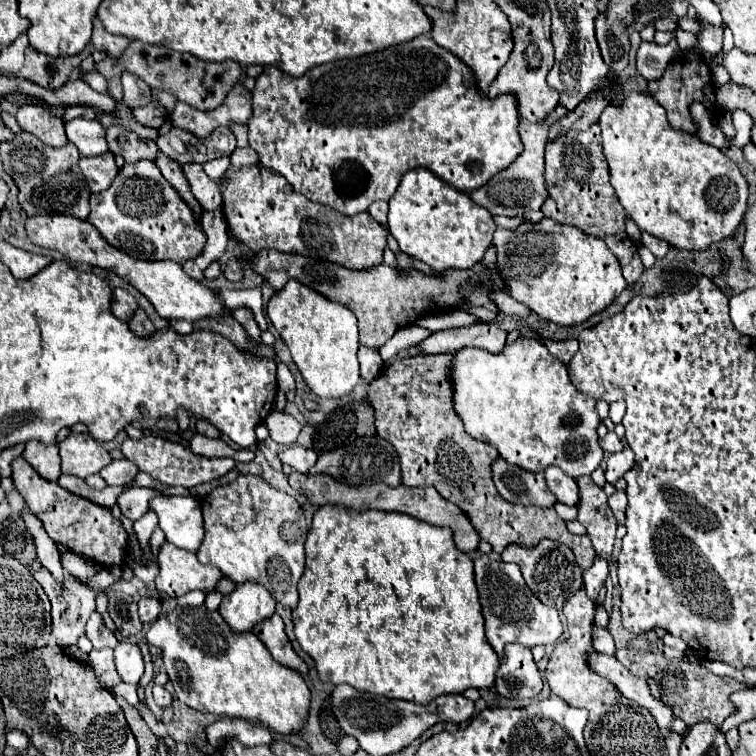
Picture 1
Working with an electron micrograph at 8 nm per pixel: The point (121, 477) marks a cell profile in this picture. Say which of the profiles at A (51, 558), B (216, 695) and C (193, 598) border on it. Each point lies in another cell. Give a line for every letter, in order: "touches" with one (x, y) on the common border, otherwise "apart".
A: apart
B: apart
C: apart

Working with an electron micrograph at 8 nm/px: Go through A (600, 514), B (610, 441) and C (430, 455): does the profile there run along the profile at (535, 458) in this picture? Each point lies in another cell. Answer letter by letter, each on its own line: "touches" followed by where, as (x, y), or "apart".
A: touches (581, 476)
B: touches (601, 447)
C: touches (460, 417)

